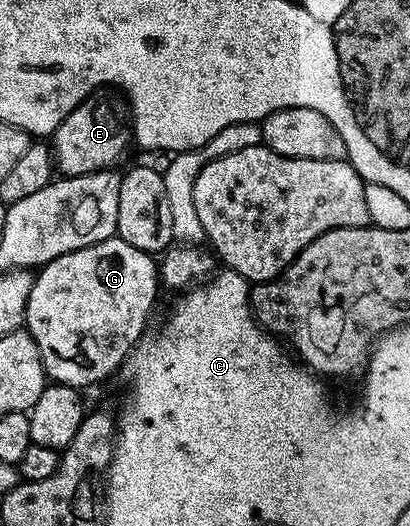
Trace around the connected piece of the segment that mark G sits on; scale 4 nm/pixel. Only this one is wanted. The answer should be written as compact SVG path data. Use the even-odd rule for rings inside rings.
M117 236L56 256L56 260L41 267L28 296L24 329L39 348L47 379L60 386L79 388L104 381L118 365L121 367L129 359L138 345L138 339L147 329L146 321L150 318L158 290L160 270L155 259Z

